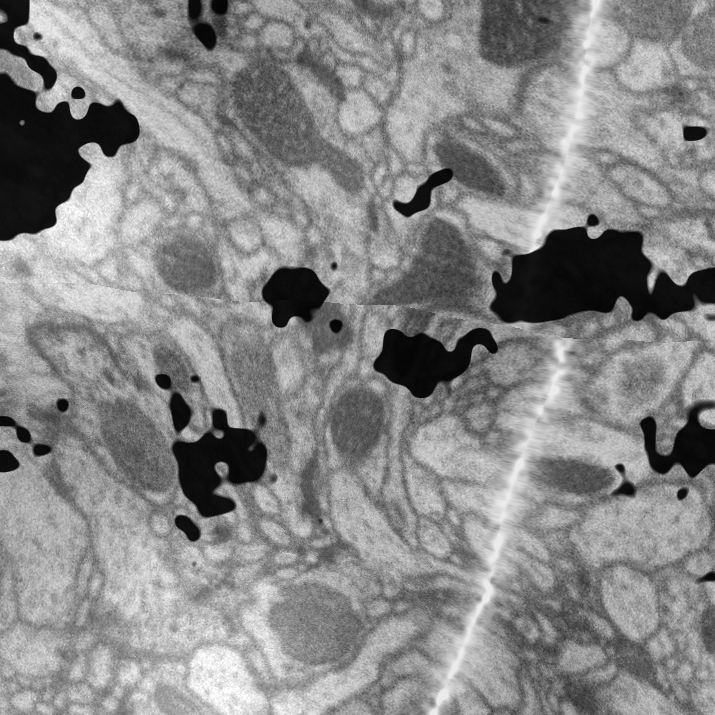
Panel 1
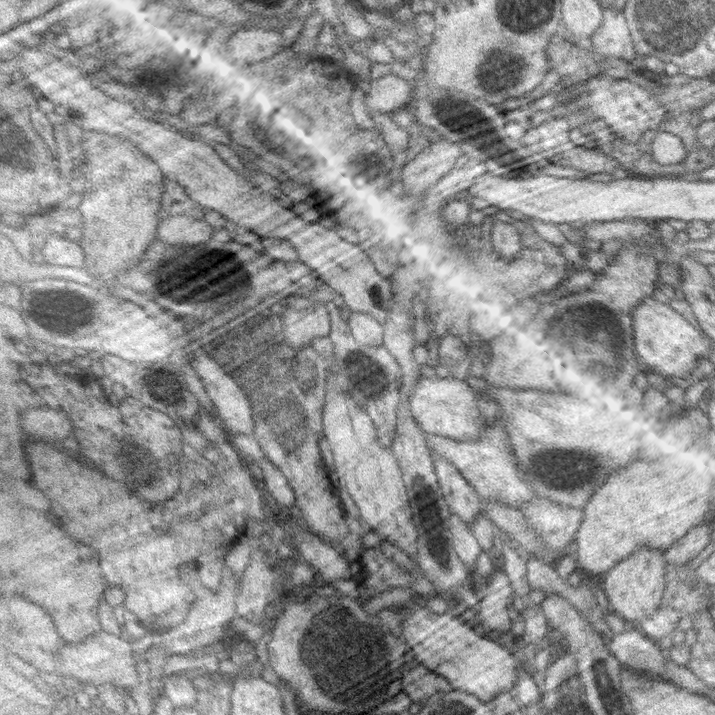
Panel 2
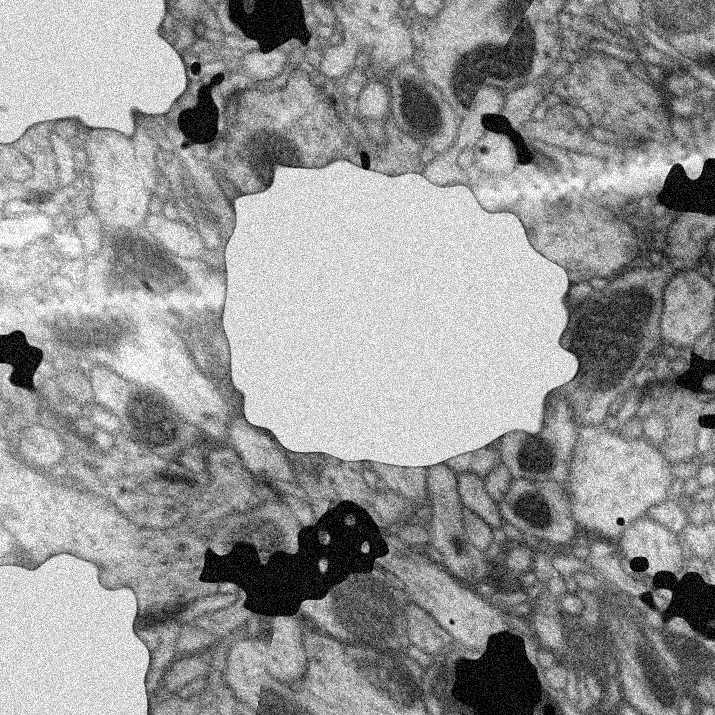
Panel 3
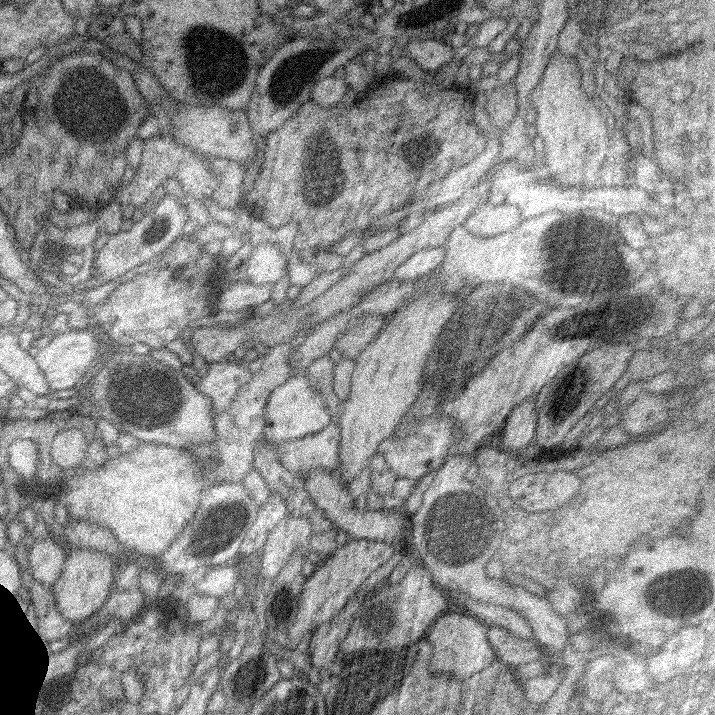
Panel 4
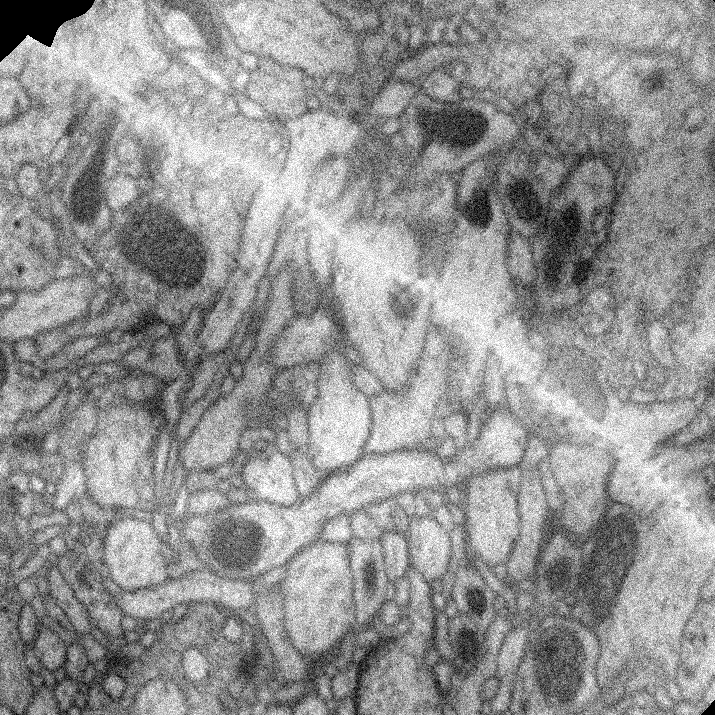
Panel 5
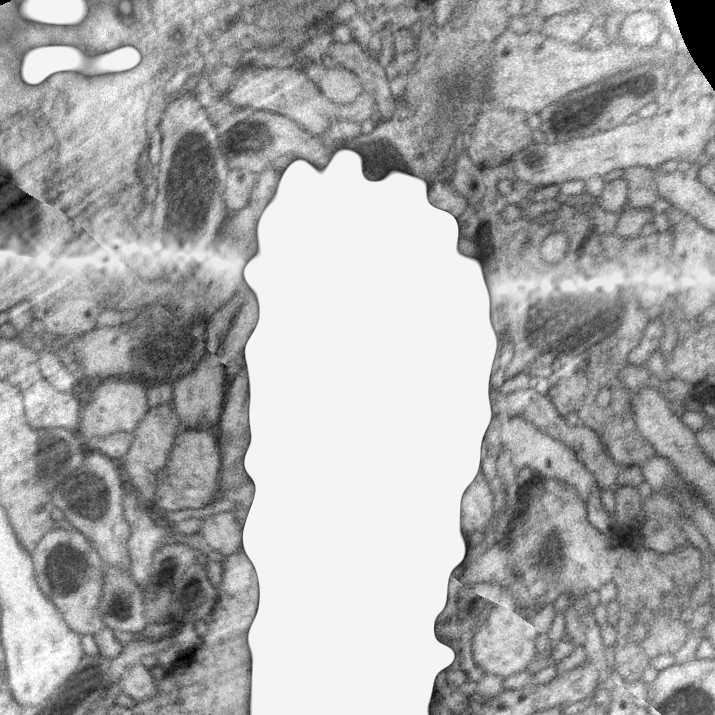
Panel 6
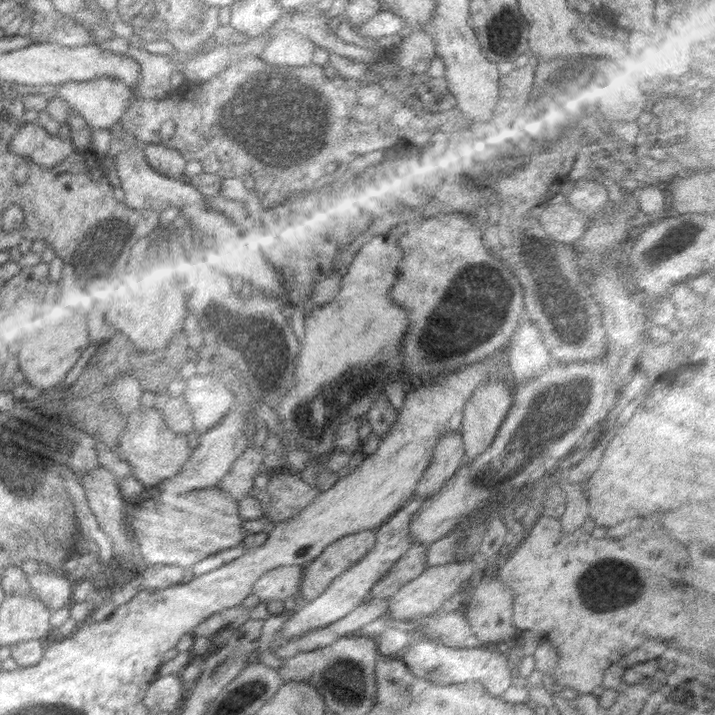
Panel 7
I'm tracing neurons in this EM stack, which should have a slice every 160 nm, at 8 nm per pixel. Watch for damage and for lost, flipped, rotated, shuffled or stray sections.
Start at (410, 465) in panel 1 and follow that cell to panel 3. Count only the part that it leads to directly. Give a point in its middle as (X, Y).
(474, 493)

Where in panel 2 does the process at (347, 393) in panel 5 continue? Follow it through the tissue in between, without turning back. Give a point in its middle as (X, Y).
(447, 407)

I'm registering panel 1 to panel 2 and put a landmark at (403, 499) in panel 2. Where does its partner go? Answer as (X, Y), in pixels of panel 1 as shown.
(381, 517)

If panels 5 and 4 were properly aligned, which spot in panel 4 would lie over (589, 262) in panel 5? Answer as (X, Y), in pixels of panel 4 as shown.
(566, 458)

